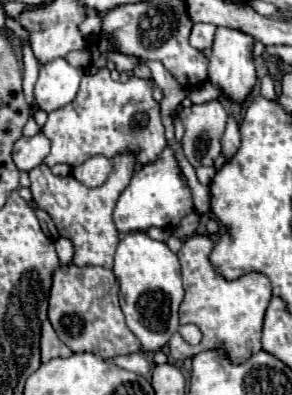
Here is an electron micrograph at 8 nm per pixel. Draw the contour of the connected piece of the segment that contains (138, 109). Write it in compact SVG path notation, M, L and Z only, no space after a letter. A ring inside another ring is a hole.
M102 68L94 76L84 76L80 84L80 92L76 100L72 100L68 106L62 106L60 110L54 110L48 114L48 122L44 124L42 132L52 140L52 150L46 156L46 164L68 164L68 166L78 166L80 162L86 162L90 156L106 156L114 158L118 154L134 154L136 158L136 168L142 168L150 162L154 162L162 150L166 148L166 138L164 138L164 126L160 120L158 112L158 102L152 98L152 82L134 78L130 76L126 82L114 82L108 68Z

